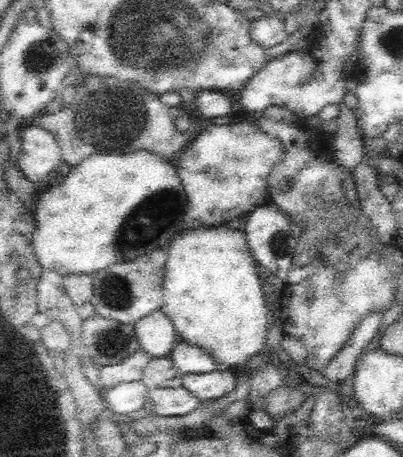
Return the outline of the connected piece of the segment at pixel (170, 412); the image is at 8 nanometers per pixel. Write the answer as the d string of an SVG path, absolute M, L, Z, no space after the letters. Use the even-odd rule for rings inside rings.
M157 388L149 393L151 412L159 416L185 416L201 402L185 388Z

